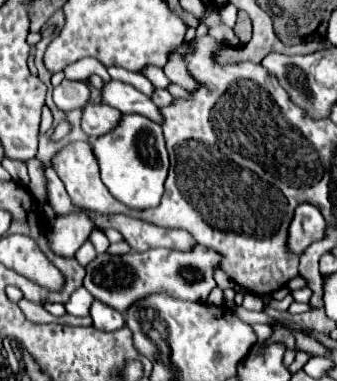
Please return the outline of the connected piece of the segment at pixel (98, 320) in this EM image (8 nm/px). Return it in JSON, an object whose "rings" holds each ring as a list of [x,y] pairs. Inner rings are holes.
{"rings":[[[97,299],[91,303],[89,315],[93,319],[93,327],[97,327],[101,331],[115,331],[115,329],[125,325],[125,319],[119,311],[107,307],[105,303],[99,303]]]}

